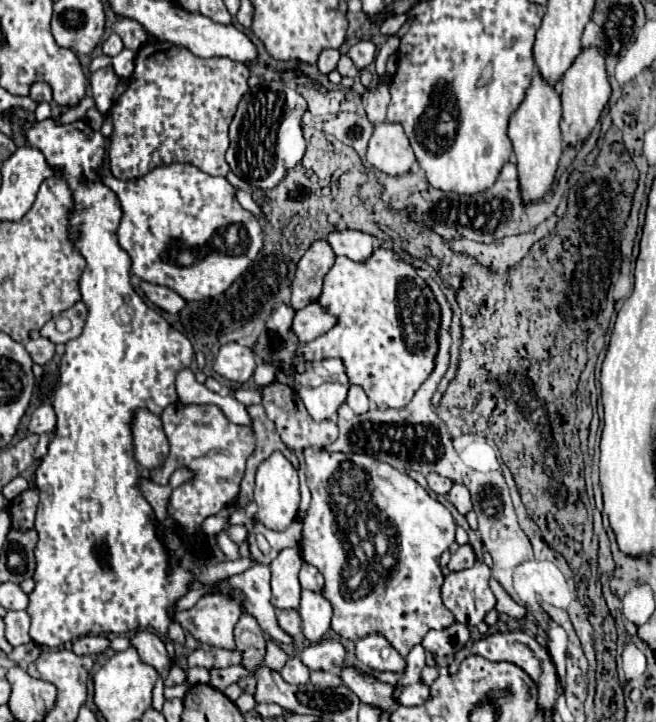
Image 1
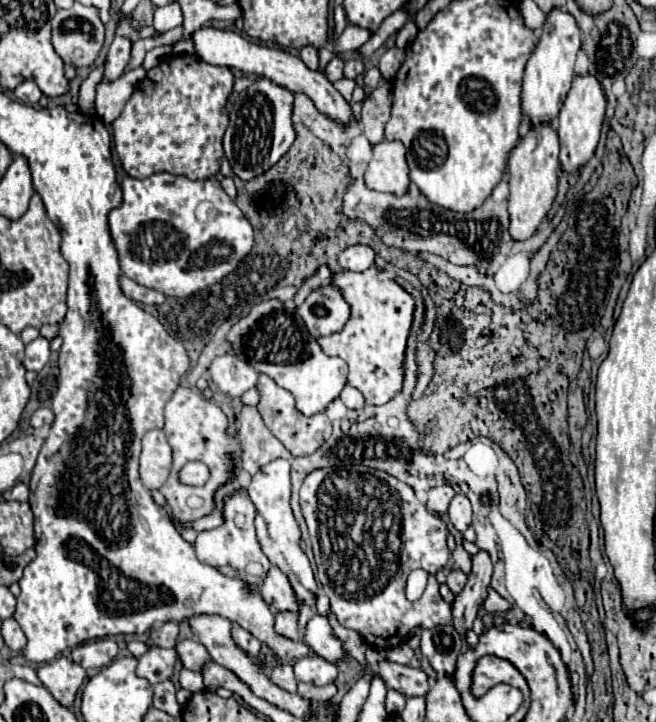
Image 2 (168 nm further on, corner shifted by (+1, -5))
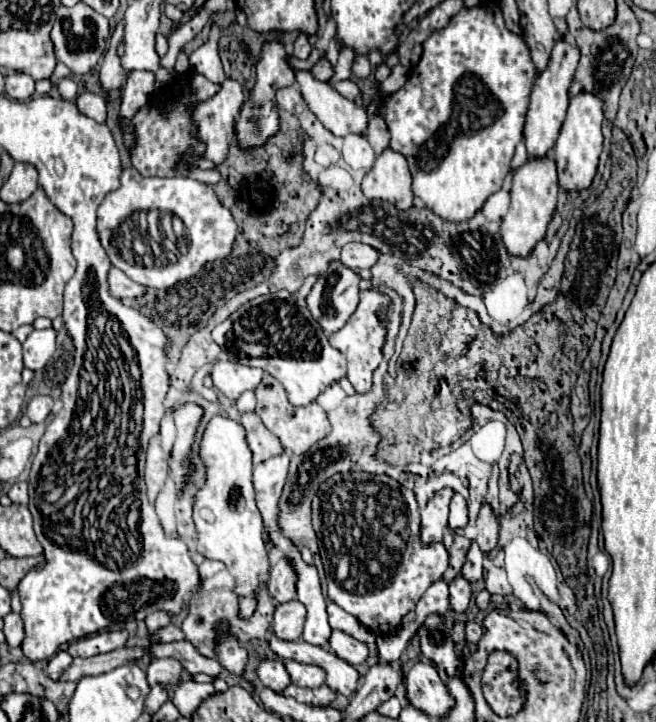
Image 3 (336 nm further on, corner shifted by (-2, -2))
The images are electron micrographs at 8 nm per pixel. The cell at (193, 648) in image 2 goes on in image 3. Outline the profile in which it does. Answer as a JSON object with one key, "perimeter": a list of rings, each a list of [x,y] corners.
{"perimeter":[[[169,624],[165,628],[159,628],[159,630],[151,632],[149,636],[151,636],[151,640],[157,640],[157,642],[173,642],[173,640],[183,640],[185,638],[183,632],[173,624]]]}

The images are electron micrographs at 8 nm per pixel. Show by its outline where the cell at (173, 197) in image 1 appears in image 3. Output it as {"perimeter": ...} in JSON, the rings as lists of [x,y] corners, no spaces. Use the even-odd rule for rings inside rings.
{"perimeter":[[[125,168],[121,174],[121,186],[117,190],[113,190],[111,194],[107,194],[107,198],[101,202],[101,206],[97,210],[97,234],[99,234],[101,246],[105,248],[109,260],[115,268],[123,270],[133,282],[137,282],[141,286],[165,290],[165,288],[175,286],[181,280],[189,280],[207,262],[225,258],[233,248],[237,224],[235,224],[231,212],[219,202],[219,198],[215,196],[215,192],[207,184],[185,178],[185,176],[145,178],[135,168]],[[137,210],[161,210],[161,212],[171,212],[171,214],[179,216],[185,224],[185,232],[187,232],[187,240],[189,240],[187,252],[179,254],[179,258],[167,266],[147,268],[147,266],[137,266],[137,264],[125,262],[121,258],[121,254],[117,252],[117,248],[113,248],[111,238],[117,232],[119,224],[125,222],[125,218],[129,218]]]}

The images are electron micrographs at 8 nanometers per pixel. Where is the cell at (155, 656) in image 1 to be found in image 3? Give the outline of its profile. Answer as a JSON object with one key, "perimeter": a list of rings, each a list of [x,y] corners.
{"perimeter":[[[153,658],[147,670],[149,684],[177,684],[179,676],[183,672],[183,666],[175,658]]]}

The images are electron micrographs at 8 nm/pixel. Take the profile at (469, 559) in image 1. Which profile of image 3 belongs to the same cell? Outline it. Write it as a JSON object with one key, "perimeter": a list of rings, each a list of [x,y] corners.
{"perimeter":[[[457,576],[455,580],[451,580],[449,582],[451,610],[455,610],[457,614],[463,614],[469,606],[469,600],[471,600],[471,584],[463,576]]]}

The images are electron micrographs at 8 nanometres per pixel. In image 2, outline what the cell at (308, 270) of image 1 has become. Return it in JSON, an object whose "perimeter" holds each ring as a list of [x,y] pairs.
{"perimeter":[[[320,265],[320,267],[316,269],[316,273],[314,273],[312,277],[308,277],[308,279],[302,283],[302,287],[296,291],[296,297],[294,297],[296,305],[302,305],[304,299],[306,299],[312,291],[328,285],[328,283],[330,283],[330,277],[332,277],[332,273],[330,273],[328,265]]]}

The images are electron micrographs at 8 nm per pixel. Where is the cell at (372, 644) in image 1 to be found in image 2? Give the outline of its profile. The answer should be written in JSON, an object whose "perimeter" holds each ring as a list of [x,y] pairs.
{"perimeter":[[[384,659],[378,663],[378,675],[390,689],[402,691],[408,697],[426,695],[428,691],[428,677],[422,669],[412,669]]]}

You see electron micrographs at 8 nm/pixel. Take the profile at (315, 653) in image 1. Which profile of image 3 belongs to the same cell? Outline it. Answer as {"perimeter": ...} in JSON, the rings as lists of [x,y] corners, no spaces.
{"perimeter":[[[285,660],[283,662],[287,666],[287,672],[291,674],[291,682],[295,686],[303,686],[303,688],[317,688],[325,682],[325,672],[319,666],[309,666],[309,664],[301,664],[295,660]]]}

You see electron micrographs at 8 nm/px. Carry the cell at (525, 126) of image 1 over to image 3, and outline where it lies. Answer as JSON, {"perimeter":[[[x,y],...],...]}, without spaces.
{"perimeter":[[[545,156],[545,158],[529,158],[527,164],[523,164],[515,174],[513,174],[513,188],[511,188],[511,208],[507,216],[503,218],[503,224],[499,228],[499,234],[503,238],[503,244],[507,246],[507,252],[511,256],[525,258],[531,254],[537,242],[545,238],[547,224],[555,214],[555,204],[557,204],[557,172],[555,172],[555,162]]]}

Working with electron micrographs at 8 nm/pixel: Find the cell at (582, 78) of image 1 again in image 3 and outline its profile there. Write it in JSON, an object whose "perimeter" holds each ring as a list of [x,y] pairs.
{"perimeter":[[[581,92],[581,94],[571,98],[567,118],[563,122],[559,140],[553,148],[561,190],[571,192],[571,190],[585,190],[585,188],[591,186],[595,172],[597,172],[599,154],[601,154],[601,148],[603,148],[601,122],[603,122],[603,102],[597,96]]]}

